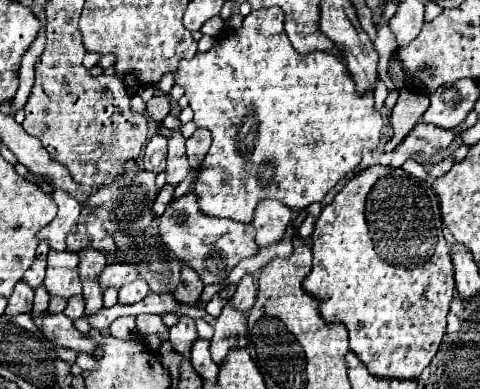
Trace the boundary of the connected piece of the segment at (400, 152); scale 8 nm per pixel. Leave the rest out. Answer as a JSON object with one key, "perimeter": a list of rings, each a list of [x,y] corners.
{"perimeter":[[[418,122],[414,130],[404,138],[404,142],[392,154],[384,154],[378,164],[400,168],[410,156],[420,154],[420,152],[436,154],[438,150],[448,148],[452,140],[454,140],[454,132],[444,130],[444,128],[434,128],[432,124]]]}

